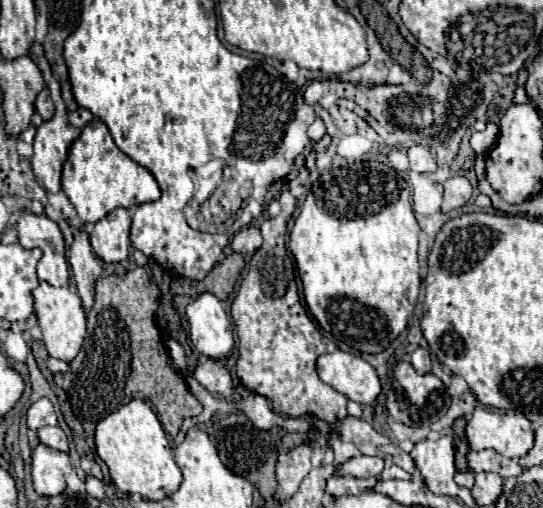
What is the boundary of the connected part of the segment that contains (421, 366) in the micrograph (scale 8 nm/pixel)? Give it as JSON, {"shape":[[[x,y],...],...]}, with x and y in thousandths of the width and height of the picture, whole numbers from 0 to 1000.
{"shape":[[[768,683],[768,687],[761,691],[757,719],[764,722],[764,730],[768,730],[768,734],[790,734],[790,730],[794,730],[790,691],[786,691],[786,687],[779,687],[779,683]]]}

